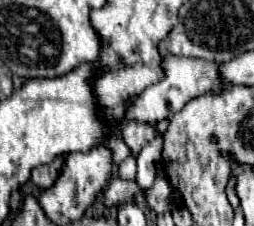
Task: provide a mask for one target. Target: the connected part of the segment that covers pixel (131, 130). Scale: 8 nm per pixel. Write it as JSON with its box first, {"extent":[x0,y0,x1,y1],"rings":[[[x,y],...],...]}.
{"extent":[122,121,154,157],"rings":[[[130,121],[124,129],[122,129],[122,139],[128,145],[128,149],[132,151],[132,155],[136,157],[140,153],[140,149],[144,147],[144,143],[154,139],[154,125],[144,125],[138,121]]]}

